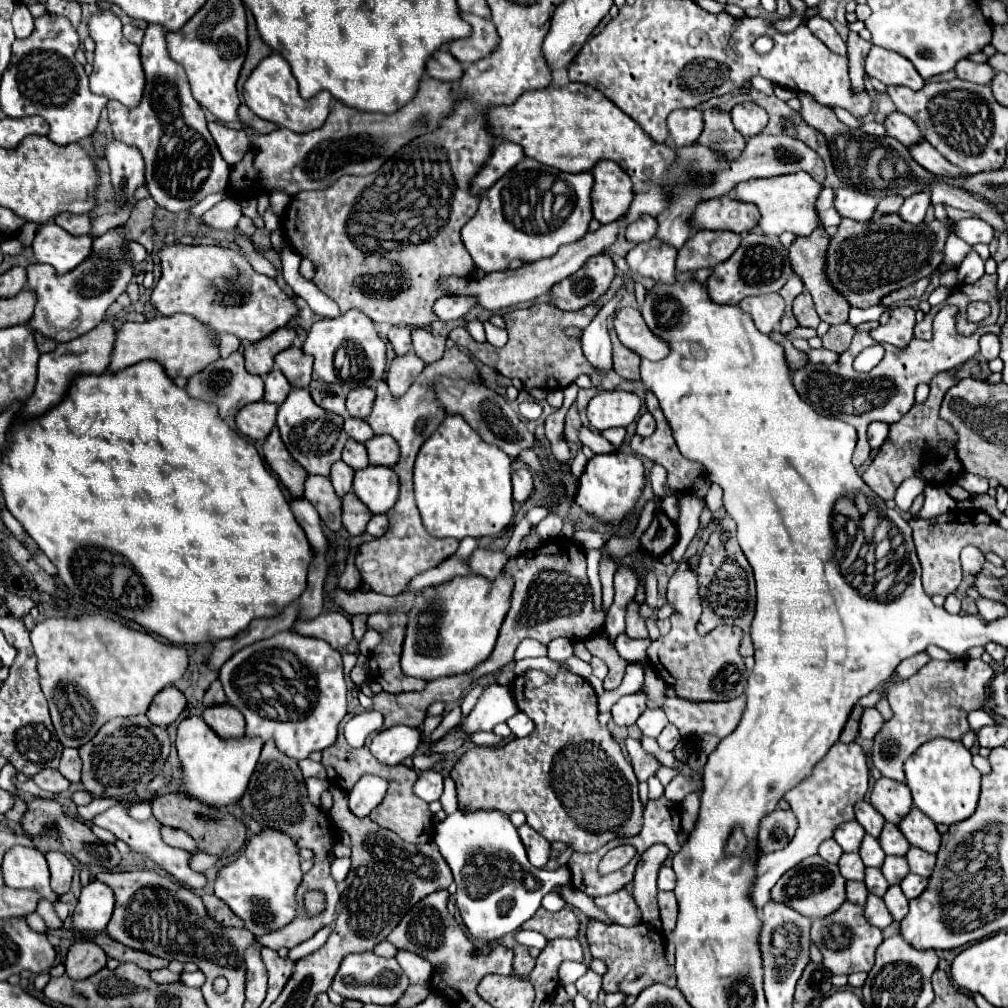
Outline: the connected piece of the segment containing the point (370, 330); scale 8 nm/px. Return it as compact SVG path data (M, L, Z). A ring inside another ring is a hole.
M352 309L336 319L322 319L322 321L316 321L312 325L312 329L308 331L308 337L302 345L302 351L312 355L314 357L314 373L326 381L326 383L338 383L338 375L336 375L336 369L334 369L334 353L336 349L346 343L346 341L356 341L364 355L366 355L366 361L368 361L368 371L370 371L370 377L376 379L376 377L382 377L384 375L384 369L386 369L386 345L384 341L376 335L376 329L374 329L374 323L370 323L370 319L366 319L364 313Z

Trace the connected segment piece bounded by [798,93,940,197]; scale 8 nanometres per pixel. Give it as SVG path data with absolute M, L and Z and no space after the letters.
M800 93L798 97L802 101L800 113L802 113L804 121L826 135L836 175L840 177L844 187L850 187L850 189L856 189L860 193L868 193L874 197L886 197L886 195L910 197L910 195L928 191L930 183L934 179L940 179L934 173L928 173L924 167L920 167L910 157L908 149L902 143L898 143L896 139L870 137L862 131L854 131L838 121L838 117L830 105L822 105L812 95L806 95L806 93Z

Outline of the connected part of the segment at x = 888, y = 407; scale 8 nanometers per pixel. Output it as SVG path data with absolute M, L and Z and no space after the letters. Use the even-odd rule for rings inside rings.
M946 305L936 313L934 325L932 325L934 335L930 341L922 341L922 339L914 337L908 343L908 347L904 347L904 349L898 349L898 347L886 343L884 359L868 373L854 371L854 367L852 367L856 355L862 349L876 343L868 333L856 333L852 337L850 347L842 353L842 357L834 365L810 363L794 373L792 381L794 381L794 387L804 403L808 403L816 413L824 413L826 417L838 417L838 419L850 423L858 431L858 445L856 445L856 451L852 457L854 467L860 467L870 457L866 429L872 421L898 421L914 405L914 389L918 383L930 383L934 375L938 375L942 371L950 371L950 369L962 365L964 361L968 361L978 351L978 339L982 333L999 335L1001 332L1001 327L997 324L984 325L984 327L978 327L970 337L964 337L954 327L956 313L958 313L956 307L952 307L952 305Z

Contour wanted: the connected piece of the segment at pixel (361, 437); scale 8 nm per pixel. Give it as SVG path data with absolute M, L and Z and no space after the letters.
M346 417L346 421L344 421L344 431L352 437L352 439L356 439L356 441L360 441L360 443L366 443L374 433L372 433L372 429L370 429L370 425L366 423L366 419L354 419L354 417Z

